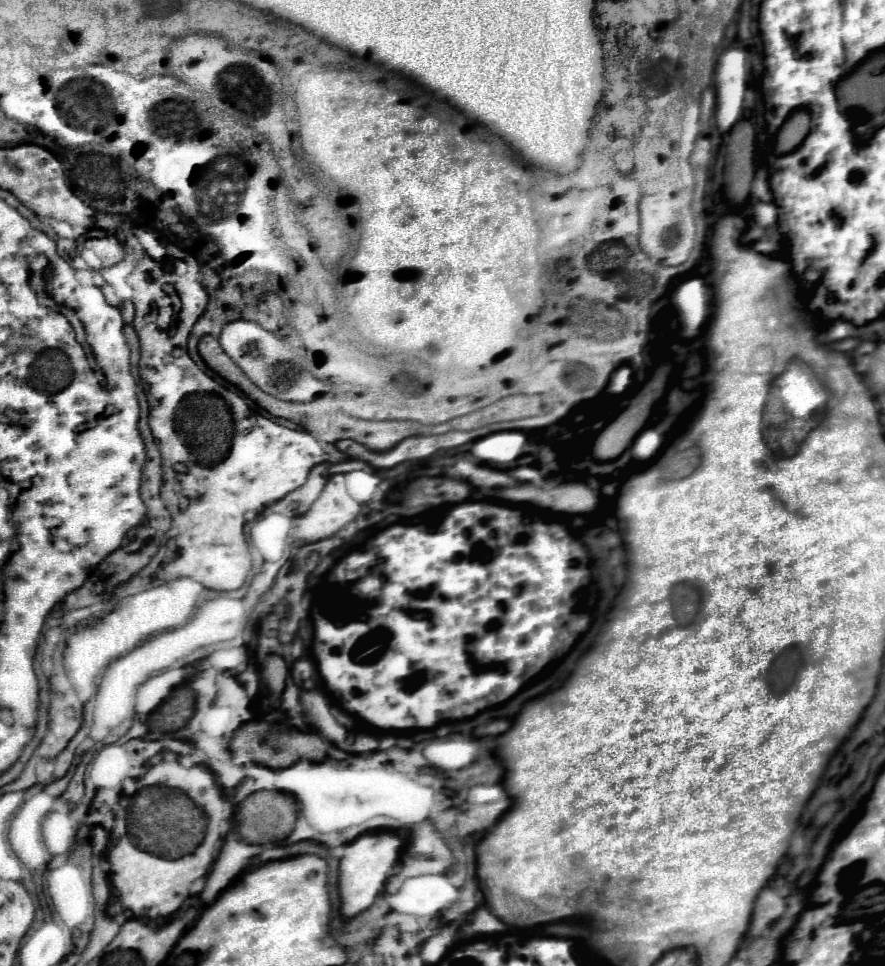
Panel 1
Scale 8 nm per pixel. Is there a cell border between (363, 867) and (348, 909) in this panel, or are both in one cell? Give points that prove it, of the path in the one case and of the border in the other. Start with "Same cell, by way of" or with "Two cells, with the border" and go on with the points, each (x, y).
Same cell, by way of (353, 888)

